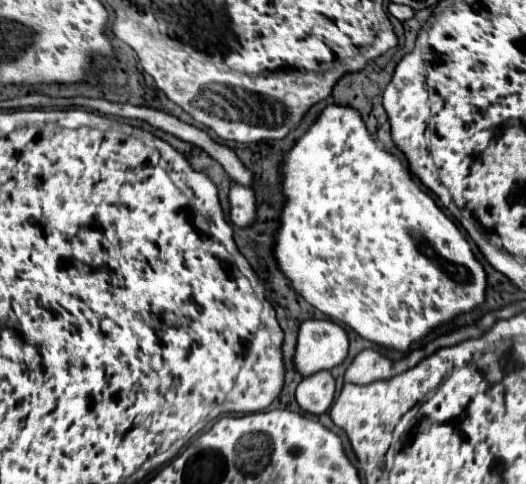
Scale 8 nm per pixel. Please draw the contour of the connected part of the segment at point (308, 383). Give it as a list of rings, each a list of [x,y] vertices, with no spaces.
[[[323,370],[321,374],[313,374],[309,378],[303,378],[295,392],[299,406],[309,414],[327,412],[333,402],[333,396],[335,396],[335,380],[327,370]]]

